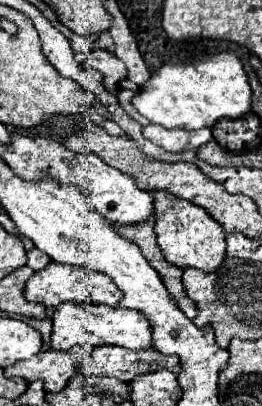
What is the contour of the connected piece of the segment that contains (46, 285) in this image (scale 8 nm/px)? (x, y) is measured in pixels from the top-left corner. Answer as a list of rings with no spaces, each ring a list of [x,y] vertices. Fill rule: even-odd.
[[[50,261],[44,269],[36,271],[24,285],[24,297],[34,303],[42,303],[48,309],[54,309],[62,301],[84,301],[84,303],[104,303],[104,305],[116,305],[120,301],[120,289],[112,283],[112,279],[104,273],[84,269],[84,267],[72,267],[62,265],[56,261]]]

